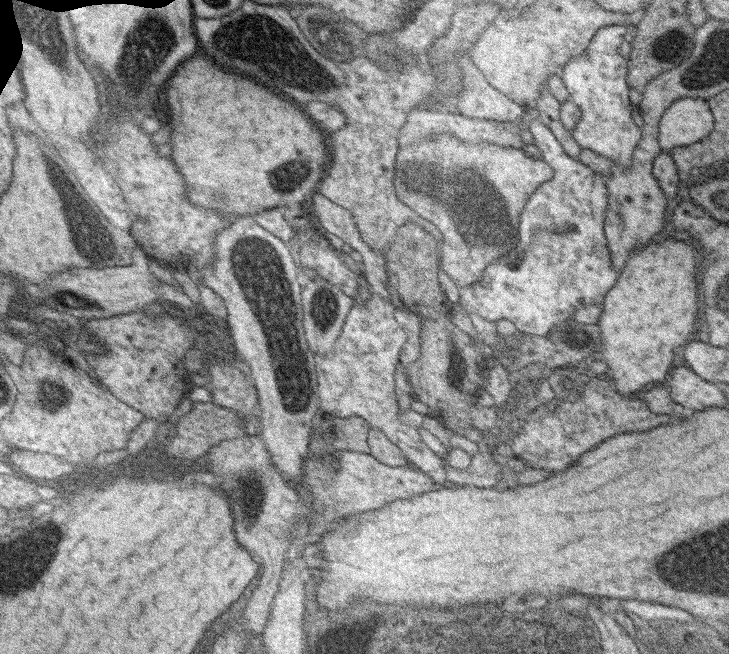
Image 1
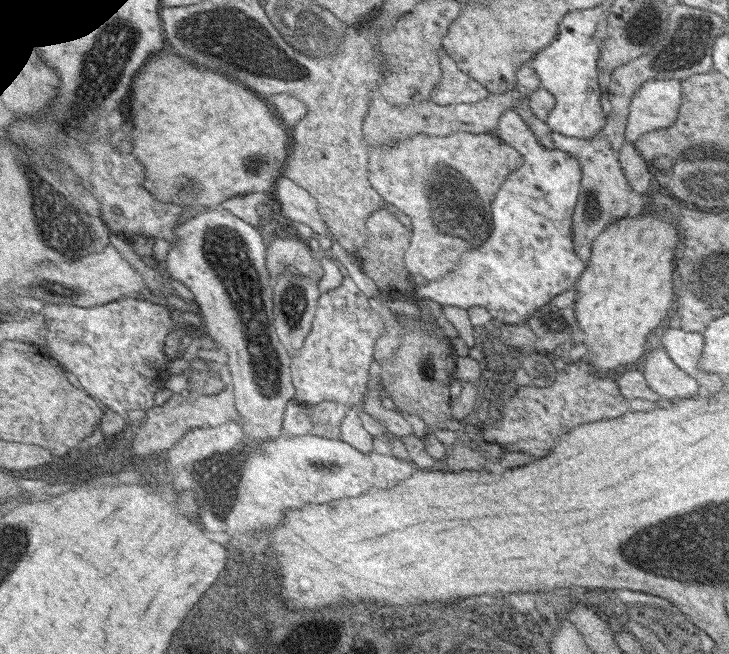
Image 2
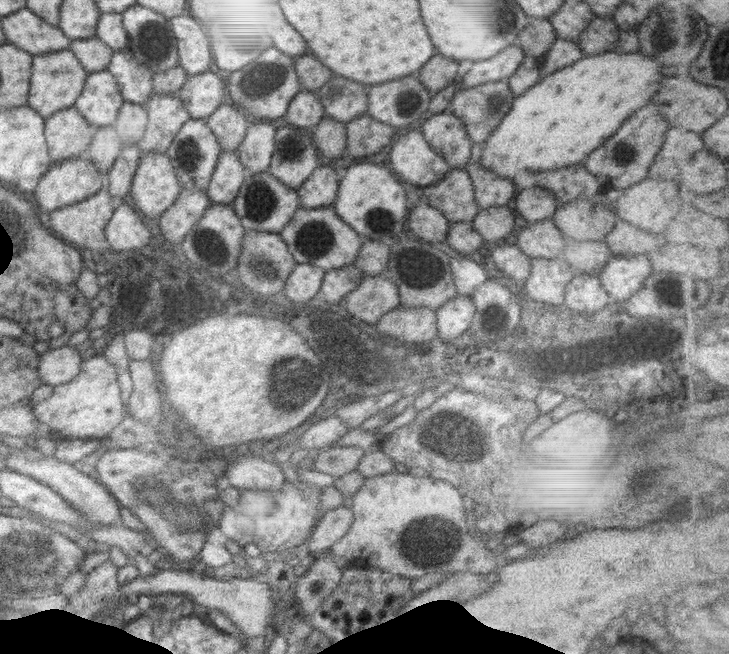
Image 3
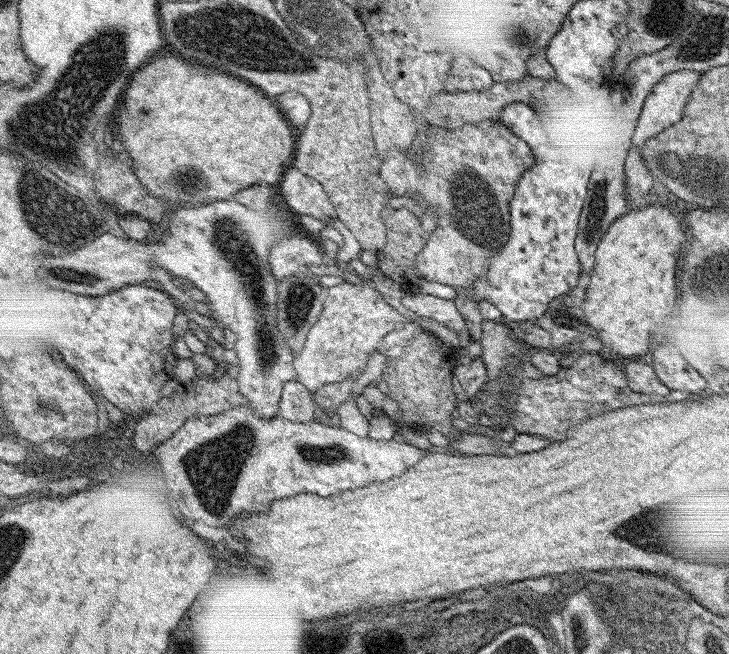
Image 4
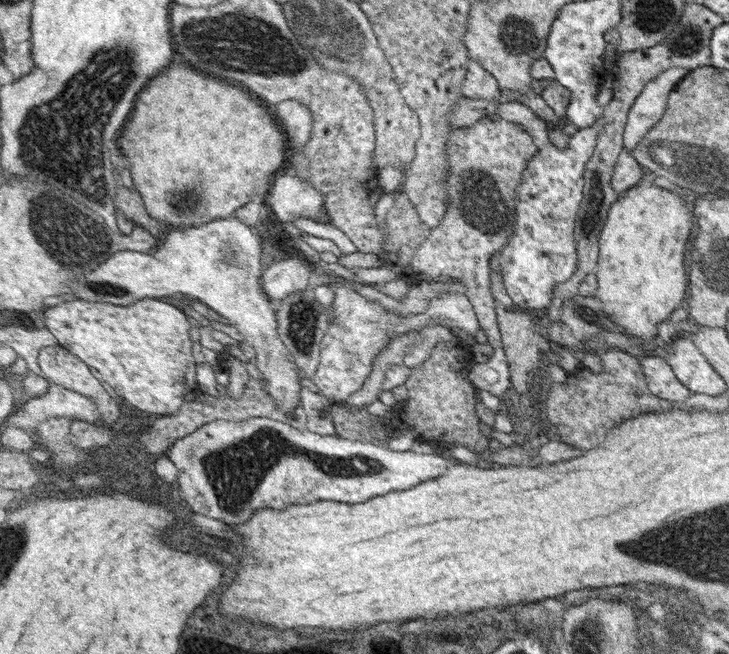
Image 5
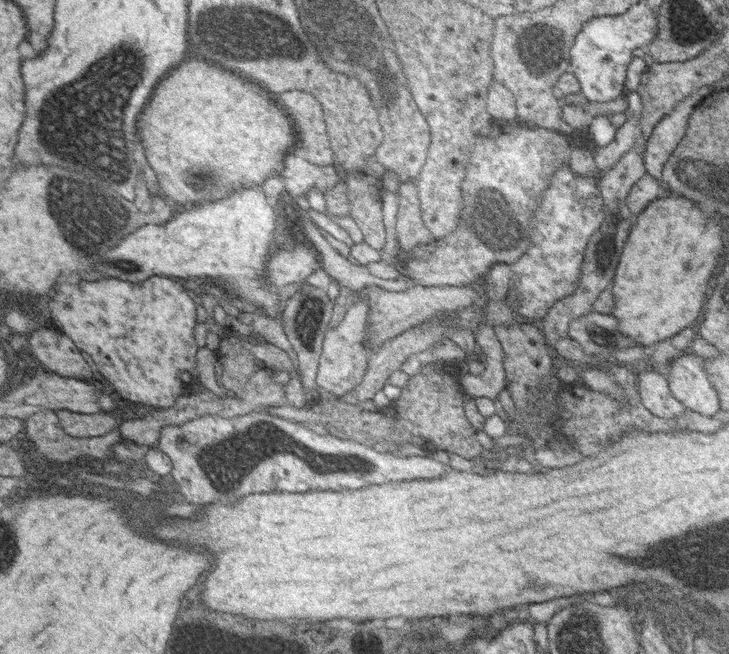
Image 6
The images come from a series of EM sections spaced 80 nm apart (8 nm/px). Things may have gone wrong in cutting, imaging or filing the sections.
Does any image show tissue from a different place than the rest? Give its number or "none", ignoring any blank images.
3

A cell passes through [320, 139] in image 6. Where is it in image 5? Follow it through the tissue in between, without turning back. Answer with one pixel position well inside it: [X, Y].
[296, 119]

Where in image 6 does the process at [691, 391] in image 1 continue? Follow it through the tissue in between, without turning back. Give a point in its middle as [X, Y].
[688, 383]

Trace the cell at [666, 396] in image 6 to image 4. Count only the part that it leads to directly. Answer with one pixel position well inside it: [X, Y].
[640, 377]

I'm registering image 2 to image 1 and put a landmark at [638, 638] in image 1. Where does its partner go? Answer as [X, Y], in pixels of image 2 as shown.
[609, 621]

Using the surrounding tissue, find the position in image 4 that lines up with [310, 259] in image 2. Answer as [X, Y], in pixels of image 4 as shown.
[319, 252]

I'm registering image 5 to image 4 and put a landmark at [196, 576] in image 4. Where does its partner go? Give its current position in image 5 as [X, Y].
[207, 573]

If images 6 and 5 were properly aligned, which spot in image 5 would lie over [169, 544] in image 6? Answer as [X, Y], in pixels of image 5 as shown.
[176, 559]

